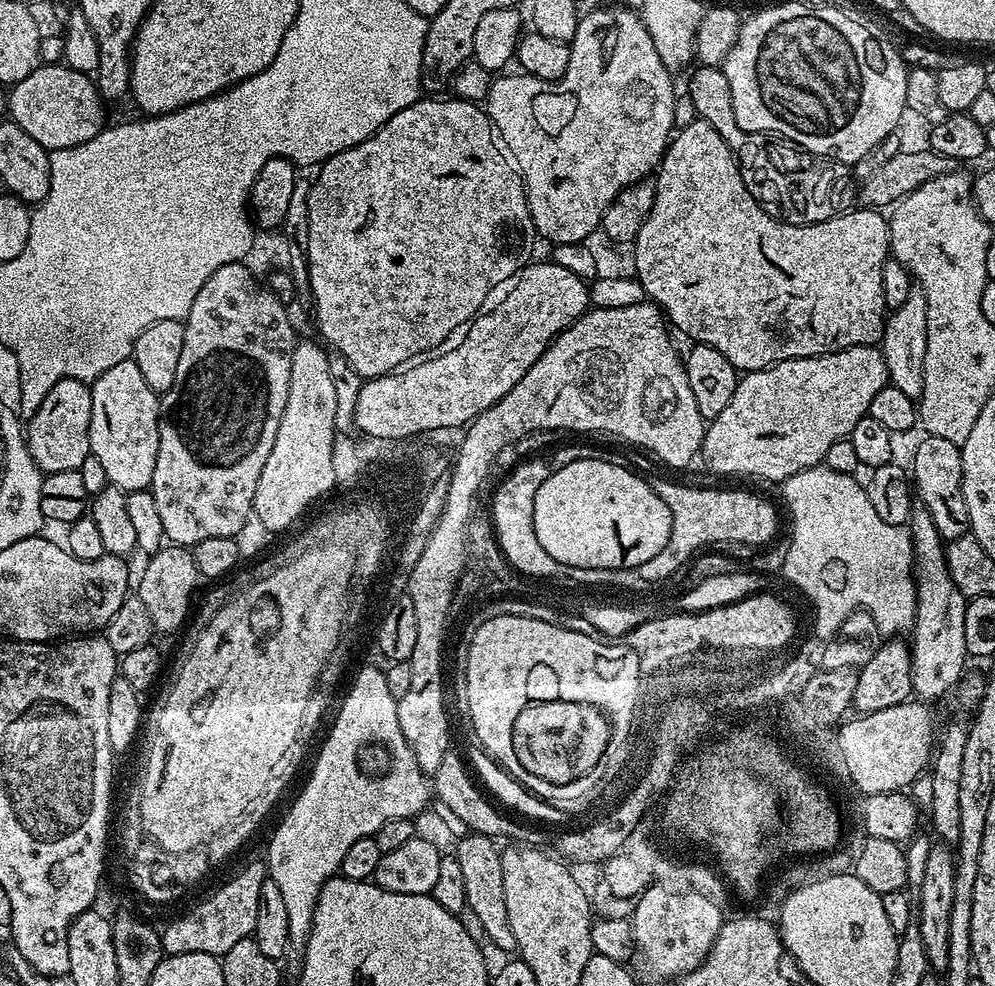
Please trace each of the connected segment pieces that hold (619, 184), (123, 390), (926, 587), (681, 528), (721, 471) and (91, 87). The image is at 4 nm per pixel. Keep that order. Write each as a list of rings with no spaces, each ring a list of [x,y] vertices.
[[[596,8],[593,12],[585,11],[580,17],[580,25],[576,28],[574,38],[570,41],[570,47],[570,66],[561,80],[543,80],[527,74],[500,74],[489,83],[486,101],[486,111],[492,119],[492,127],[496,129],[507,155],[524,180],[524,192],[528,195],[528,209],[537,237],[544,239],[545,236],[546,239],[552,240],[553,245],[585,243],[589,239],[587,236],[595,228],[597,231],[601,227],[606,210],[614,202],[614,198],[618,198],[618,194],[622,194],[626,186],[649,179],[659,169],[664,151],[668,149],[674,135],[672,123],[676,120],[676,88],[672,85],[673,73],[668,72],[662,58],[658,58],[654,38],[650,38],[643,20],[633,9],[632,12],[628,8]]]
[[[123,360],[118,366],[110,366],[106,374],[91,381],[92,405],[90,406],[90,446],[93,456],[102,462],[106,470],[106,478],[113,488],[120,488],[130,493],[147,489],[154,478],[154,462],[158,458],[158,434],[160,433],[160,400],[150,386],[146,386],[146,378],[142,378],[142,370],[138,370],[135,360]]]
[[[923,506],[913,507],[912,519],[906,527],[912,533],[912,558],[916,577],[916,638],[910,648],[912,690],[921,701],[933,702],[939,696],[946,695],[952,687],[953,691],[965,675],[964,660],[969,659],[965,633],[969,597],[964,596],[954,582],[948,569],[946,541],[938,534],[938,526],[934,526],[934,518],[930,518],[928,509]]]
[[[660,474],[658,498],[670,506],[672,537],[662,551],[650,558],[650,562],[642,562],[642,566],[636,568],[642,578],[661,576],[664,582],[668,582],[680,566],[689,563],[684,556],[692,560],[696,551],[706,549],[709,541],[749,540],[754,546],[757,540],[771,541],[775,537],[776,508],[756,492],[735,492],[732,488],[687,488]]]
[[[870,344],[842,348],[838,352],[831,352],[825,356],[807,356],[797,360],[780,360],[777,364],[772,364],[770,367],[763,368],[757,372],[743,373],[737,379],[734,398],[730,398],[730,406],[726,406],[726,410],[722,410],[722,414],[718,414],[718,418],[714,418],[705,427],[702,460],[708,463],[710,471],[717,472],[720,476],[748,475],[761,476],[764,480],[786,481],[802,470],[817,467],[823,461],[826,450],[830,450],[830,446],[834,446],[834,442],[851,437],[854,426],[858,426],[861,418],[868,415],[870,401],[874,398],[874,394],[878,394],[878,390],[882,390],[889,383],[888,367],[884,361],[884,355],[880,353],[879,347]]]
[[[64,62],[41,63],[26,78],[11,85],[8,112],[10,119],[44,148],[69,148],[90,142],[106,126],[104,104],[100,100],[102,93],[89,73],[69,68]]]

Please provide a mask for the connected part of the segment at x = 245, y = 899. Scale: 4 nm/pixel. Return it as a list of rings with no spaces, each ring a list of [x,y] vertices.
[[[263,863],[248,864],[233,880],[226,881],[213,896],[208,896],[201,904],[194,905],[185,916],[170,921],[160,932],[165,953],[177,956],[189,952],[222,958],[238,942],[249,939],[256,931],[258,906],[265,879],[266,868]]]

